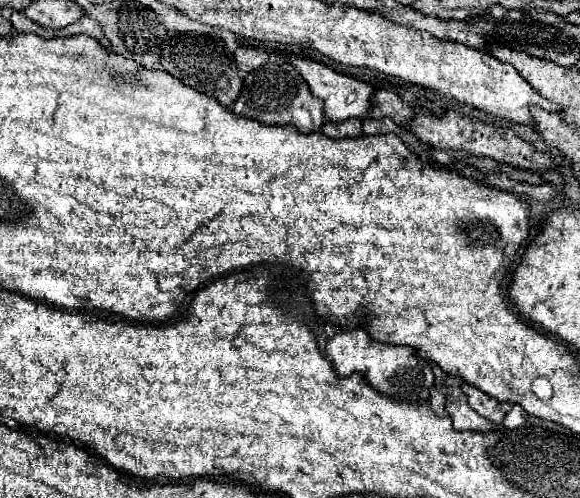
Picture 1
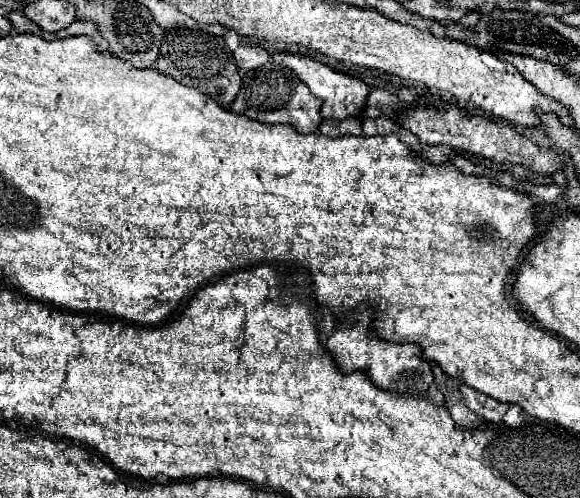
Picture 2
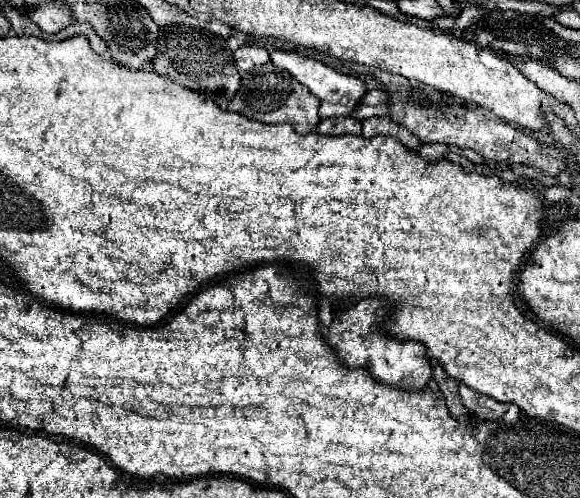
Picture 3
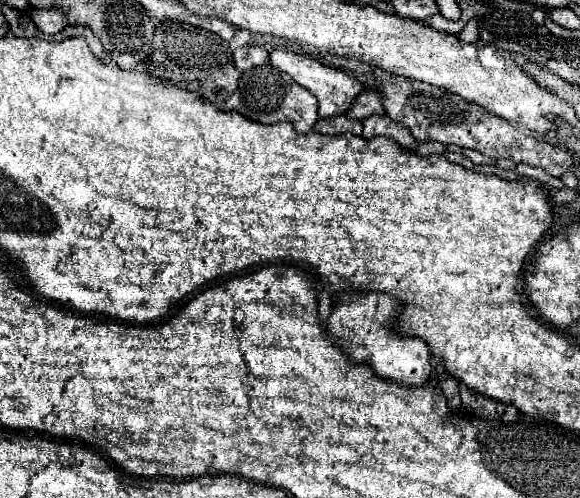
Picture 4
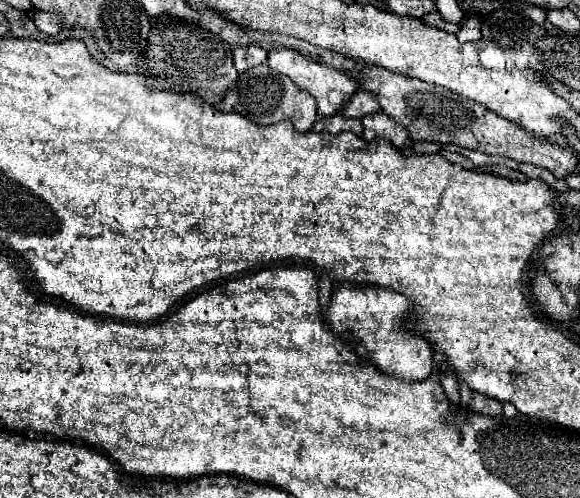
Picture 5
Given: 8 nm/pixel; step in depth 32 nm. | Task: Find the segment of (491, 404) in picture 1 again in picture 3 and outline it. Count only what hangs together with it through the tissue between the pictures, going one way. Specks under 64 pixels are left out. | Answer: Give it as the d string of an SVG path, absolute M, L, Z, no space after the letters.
M460 384L460 396L464 400L464 406L478 418L484 420L498 420L504 416L504 412L508 410L508 404L496 402L494 398L488 398L484 394L478 394L474 390L470 390L468 386Z

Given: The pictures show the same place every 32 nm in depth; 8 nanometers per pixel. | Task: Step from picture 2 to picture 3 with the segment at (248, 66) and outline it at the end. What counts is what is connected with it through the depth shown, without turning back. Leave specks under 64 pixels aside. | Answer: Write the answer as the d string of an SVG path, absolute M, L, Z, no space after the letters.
M240 46L234 50L234 60L240 70L252 70L270 61L270 54L262 46Z

